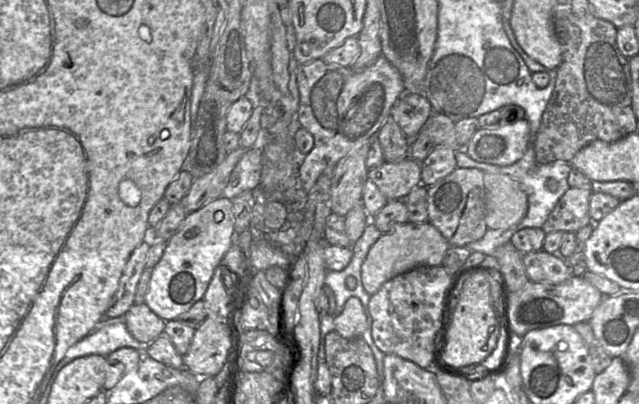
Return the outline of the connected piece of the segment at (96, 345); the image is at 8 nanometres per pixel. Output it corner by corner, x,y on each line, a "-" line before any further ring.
123,320
114,324
105,324
98,329
94,329
69,348
64,358
55,367
51,378
55,379
58,372
76,358
92,354
106,357
124,347
130,347
143,353
145,346
147,345
140,343
130,334

